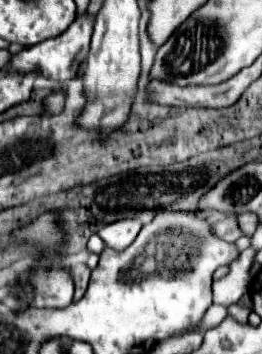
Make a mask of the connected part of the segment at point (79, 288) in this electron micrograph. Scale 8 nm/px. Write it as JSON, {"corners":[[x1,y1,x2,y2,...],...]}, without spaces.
{"corners":[[74,265,70,267,70,273,74,277,74,283,76,283,76,293,74,293,74,301,82,299,84,293,86,293,86,287,88,287,88,281,90,281,90,269,86,265]]}

